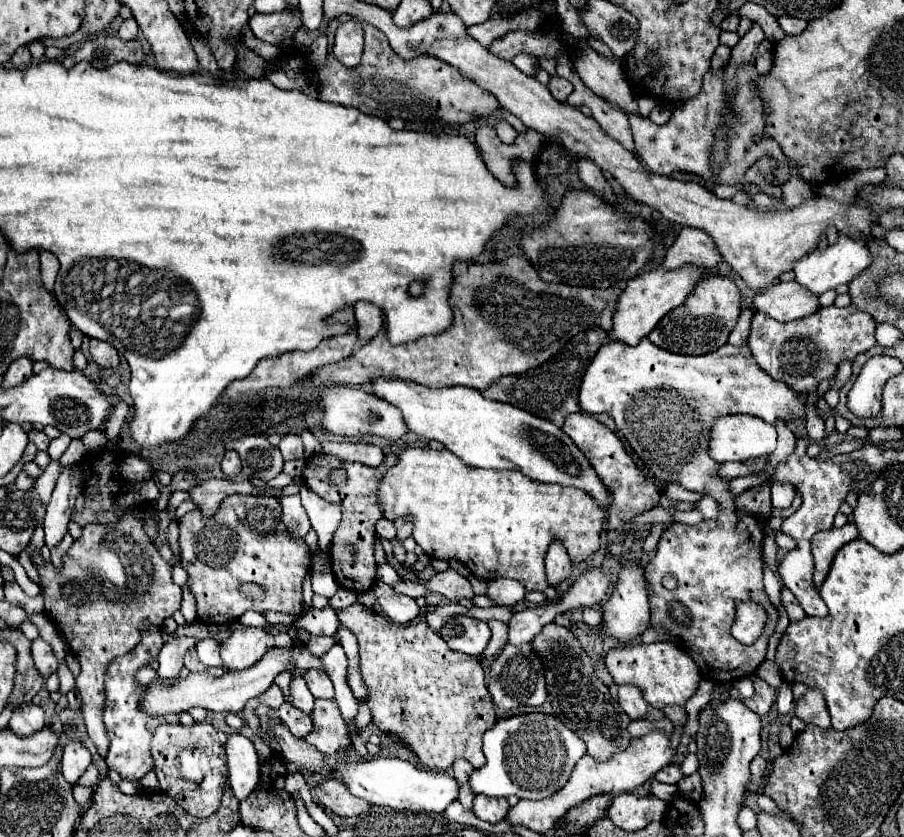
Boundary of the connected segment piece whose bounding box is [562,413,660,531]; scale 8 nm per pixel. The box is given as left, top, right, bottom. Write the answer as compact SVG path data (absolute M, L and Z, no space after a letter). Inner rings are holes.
M574 413L568 415L564 421L562 431L576 443L576 447L586 455L586 459L590 461L592 469L596 471L596 475L600 477L602 485L608 489L612 503L608 507L608 531L620 529L624 523L628 523L634 515L652 509L654 505L658 505L660 499L660 491L654 485L654 481L650 477L646 477L636 463L632 461L632 457L626 453L626 449L622 447L622 441L602 423L598 423L592 415L588 413Z

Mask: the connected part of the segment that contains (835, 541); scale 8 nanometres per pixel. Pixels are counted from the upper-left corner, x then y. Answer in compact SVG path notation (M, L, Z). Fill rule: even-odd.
M852 523L844 525L842 529L820 531L812 537L812 555L814 555L814 587L820 589L820 583L826 579L830 563L836 551L858 537L858 529Z

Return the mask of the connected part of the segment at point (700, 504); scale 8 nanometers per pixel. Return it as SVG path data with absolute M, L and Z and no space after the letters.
M702 497L694 503L694 509L704 515L704 519L714 519L718 513L718 503L712 497Z

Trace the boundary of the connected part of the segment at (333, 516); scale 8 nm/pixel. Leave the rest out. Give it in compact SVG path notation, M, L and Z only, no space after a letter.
M306 485L300 487L300 499L302 499L302 507L306 509L306 513L310 517L312 529L318 535L318 549L322 549L322 551L330 549L330 539L342 517L340 507L336 503L328 503L328 501L320 499Z

